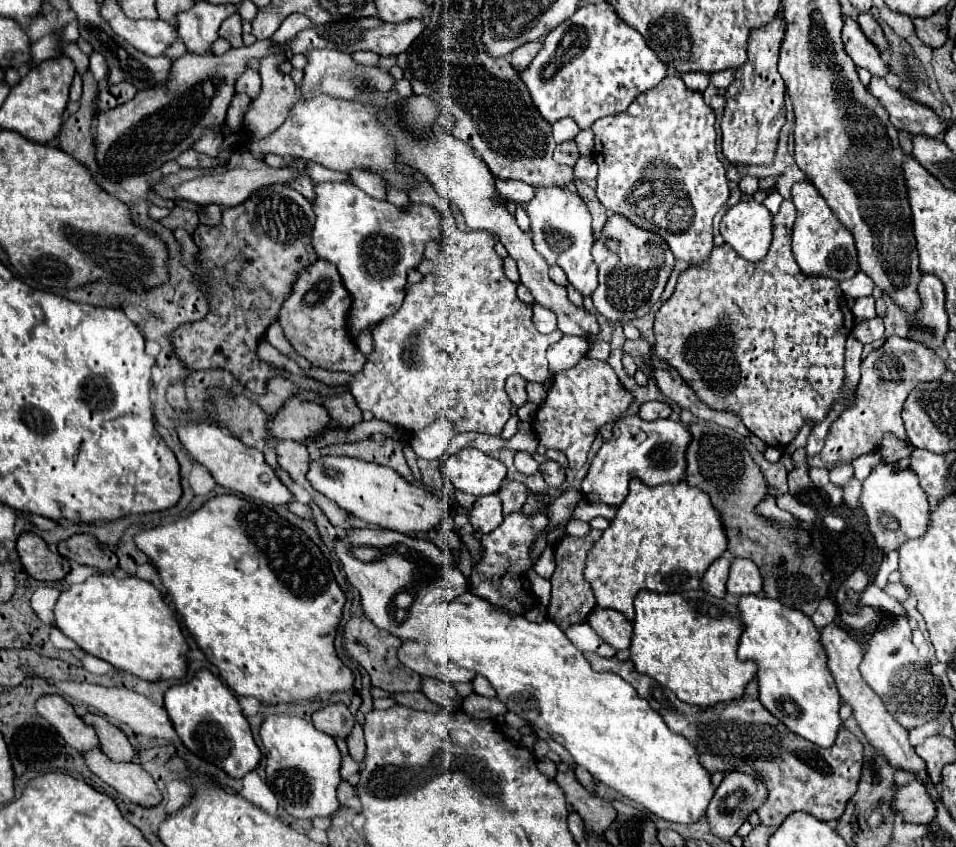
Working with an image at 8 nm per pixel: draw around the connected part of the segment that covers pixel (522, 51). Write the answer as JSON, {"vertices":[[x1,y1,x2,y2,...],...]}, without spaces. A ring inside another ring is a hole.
{"vertices":[[534,41,534,43,528,43,528,45,522,45,520,49,516,49,516,53,510,55,510,63,516,71,524,71,532,59,536,57,536,53,542,49,542,41]]}

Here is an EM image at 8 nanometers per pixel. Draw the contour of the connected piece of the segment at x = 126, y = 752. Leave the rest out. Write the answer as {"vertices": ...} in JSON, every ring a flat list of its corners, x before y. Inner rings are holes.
{"vertices":[[86,713,82,717,86,723,90,723,96,729,96,735,100,737,102,751,116,763,128,763,136,755,136,747,130,743,130,739,108,719,96,715,96,713]]}

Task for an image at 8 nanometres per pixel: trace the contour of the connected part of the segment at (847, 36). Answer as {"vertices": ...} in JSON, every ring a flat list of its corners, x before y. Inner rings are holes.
{"vertices":[[844,17,842,39,844,39,846,53,850,55,850,59,854,61,856,67,864,67,876,77,886,77,888,75,888,65,882,61,880,51,862,33,860,25,854,19,850,19,850,17]]}

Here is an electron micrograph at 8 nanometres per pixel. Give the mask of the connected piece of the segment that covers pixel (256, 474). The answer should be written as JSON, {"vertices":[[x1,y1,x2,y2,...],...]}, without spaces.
{"vertices":[[188,423,184,427,178,427,178,437,180,443,186,447,186,451,192,455,192,459,204,465,210,471,210,475,216,479,216,483,222,485,224,489,254,499,262,499,272,505,286,505,292,501,292,493,288,491,288,487,276,477,272,467,264,463,262,451,254,447,246,447,228,429,222,429,218,425,208,425,208,423]]}

